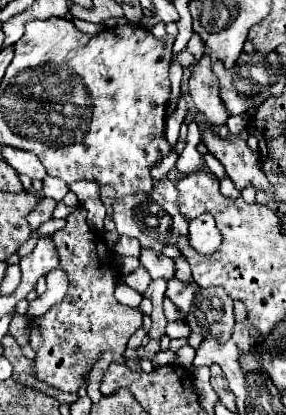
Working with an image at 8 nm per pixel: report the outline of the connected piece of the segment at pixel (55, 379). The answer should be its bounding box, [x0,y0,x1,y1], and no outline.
[30,207,142,393]

